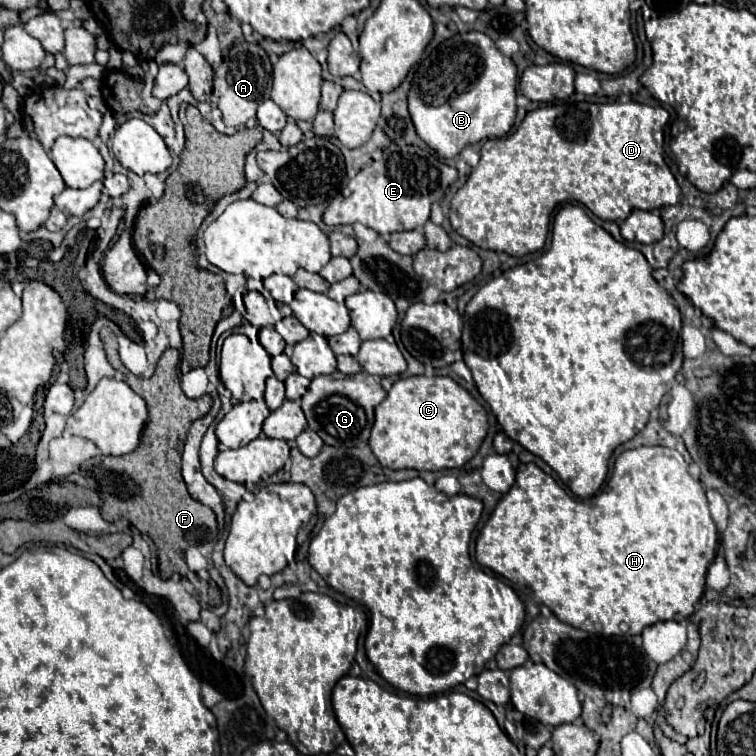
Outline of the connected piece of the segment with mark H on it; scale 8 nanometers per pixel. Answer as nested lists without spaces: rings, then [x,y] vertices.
[[[638,447],[618,455],[614,463],[614,473],[600,494],[580,500],[570,497],[550,475],[546,475],[534,463],[528,463],[526,469],[518,471],[516,483],[500,499],[492,517],[480,531],[476,539],[476,561],[480,565],[490,567],[495,574],[502,575],[507,581],[530,587],[533,599],[540,605],[546,605],[560,621],[568,625],[586,629],[590,633],[604,633],[604,635],[624,635],[624,625],[626,625],[628,635],[640,635],[642,629],[646,629],[648,625],[654,625],[656,621],[684,621],[694,613],[694,607],[704,593],[706,571],[716,557],[716,545],[718,545],[718,531],[708,511],[704,487],[698,479],[690,477],[688,463],[684,461],[684,457],[670,447]]]

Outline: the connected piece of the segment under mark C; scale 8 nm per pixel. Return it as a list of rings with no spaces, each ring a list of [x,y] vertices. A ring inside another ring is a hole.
[[[406,377],[398,379],[388,391],[386,399],[376,407],[376,421],[370,431],[370,449],[382,467],[388,469],[416,469],[416,471],[442,471],[468,463],[480,449],[488,433],[488,419],[484,407],[454,379],[450,377]]]

